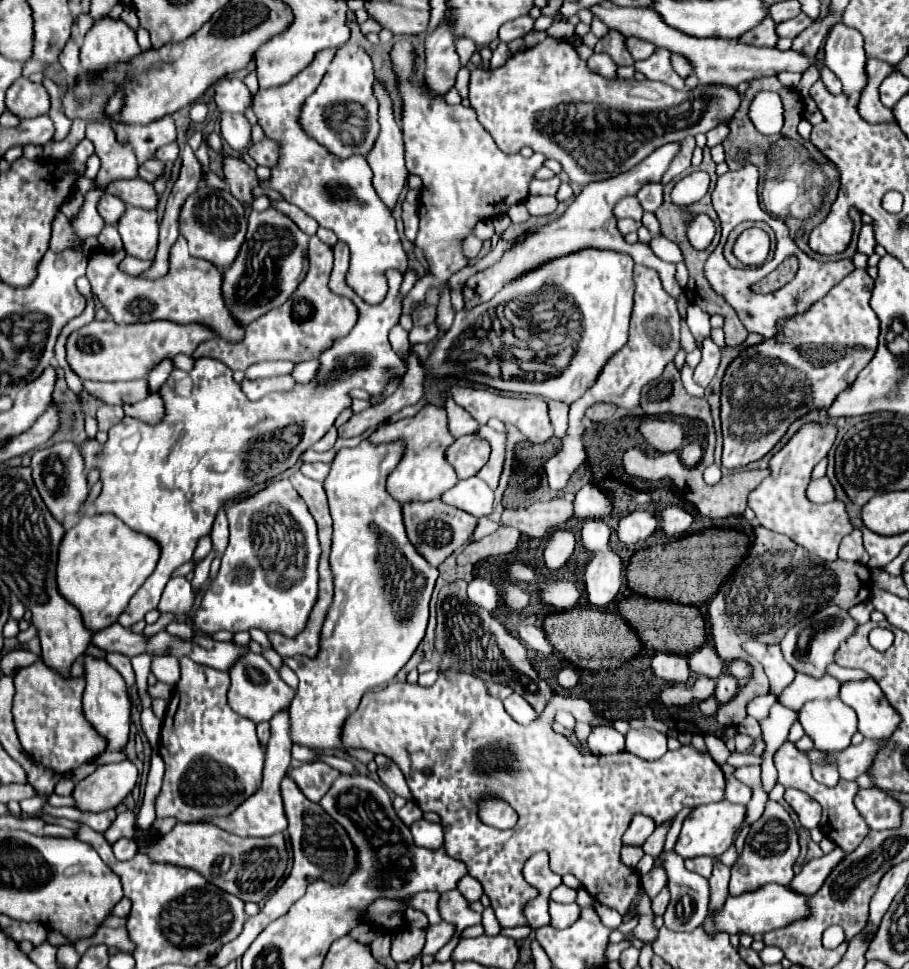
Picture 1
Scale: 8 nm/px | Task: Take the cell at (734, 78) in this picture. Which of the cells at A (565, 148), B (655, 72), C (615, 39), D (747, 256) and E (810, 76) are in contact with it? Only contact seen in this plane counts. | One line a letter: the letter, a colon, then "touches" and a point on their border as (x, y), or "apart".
A: touches (718, 84)
B: touches (665, 48)
C: touches (619, 31)
D: apart
E: touches (808, 67)

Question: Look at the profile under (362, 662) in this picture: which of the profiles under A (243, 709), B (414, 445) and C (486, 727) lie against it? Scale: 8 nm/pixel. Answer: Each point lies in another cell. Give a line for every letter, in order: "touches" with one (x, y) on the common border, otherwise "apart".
A: touches (292, 698)
B: touches (396, 465)
C: touches (352, 713)

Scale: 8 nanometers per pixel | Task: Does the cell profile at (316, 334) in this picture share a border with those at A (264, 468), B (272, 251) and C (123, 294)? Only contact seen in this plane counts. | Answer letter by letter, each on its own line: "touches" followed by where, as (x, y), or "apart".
A: touches (345, 297)
B: touches (293, 292)
C: touches (232, 342)

